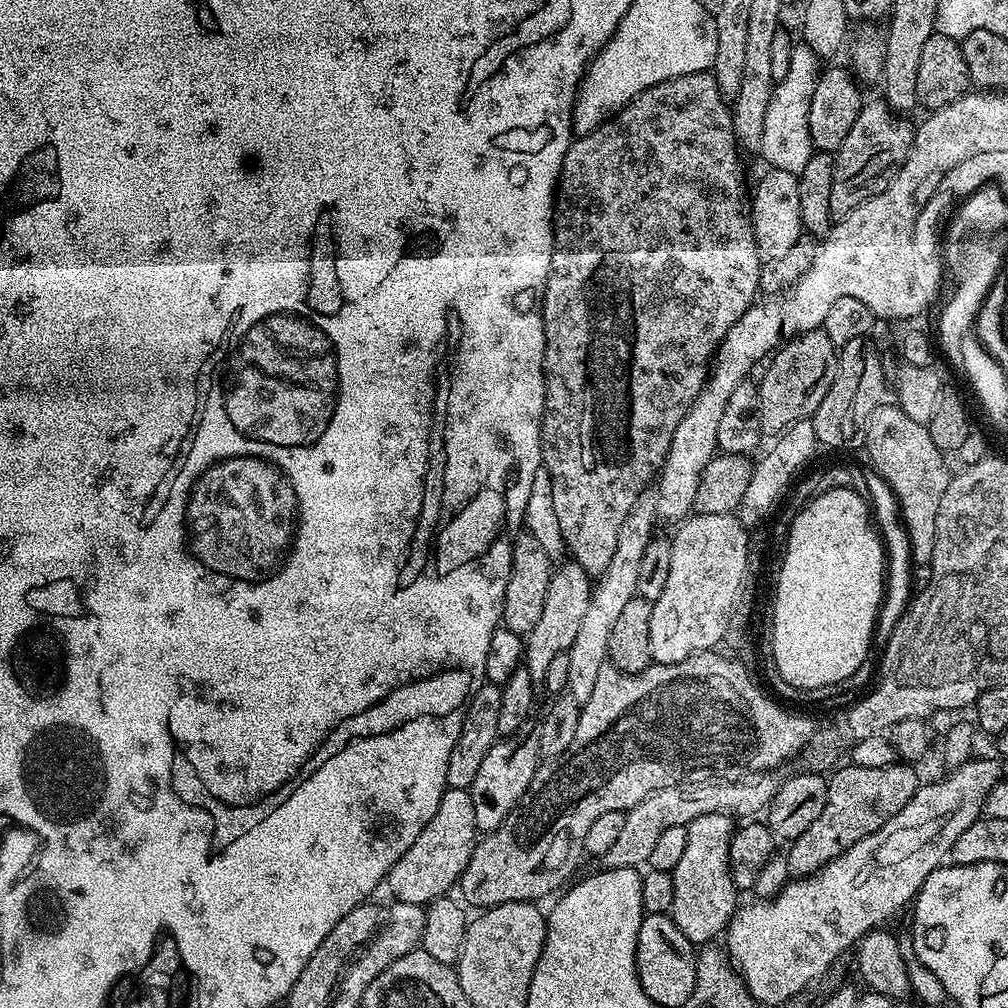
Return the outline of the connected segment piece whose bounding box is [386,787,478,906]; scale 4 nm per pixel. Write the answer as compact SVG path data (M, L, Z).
M445 788L442 802L438 802L438 814L426 822L422 834L414 838L414 846L410 846L410 850L406 850L406 854L402 854L402 858L398 858L395 866L388 871L386 888L393 892L396 900L425 906L439 896L449 895L466 870L477 839L471 791L467 788Z

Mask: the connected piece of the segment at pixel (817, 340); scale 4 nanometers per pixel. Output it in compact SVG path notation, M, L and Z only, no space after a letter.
M822 330L801 332L799 336L789 339L767 364L764 377L758 380L760 426L765 433L779 434L794 422L811 418L822 398L826 398L838 370L838 345L830 342Z

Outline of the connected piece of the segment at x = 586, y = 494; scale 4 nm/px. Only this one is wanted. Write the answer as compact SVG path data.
M711 71L686 74L685 76L679 76L673 80L667 80L661 84L650 86L642 94L635 96L625 108L615 113L614 118L605 119L604 123L601 124L600 127L595 128L590 134L576 136L571 146L566 150L566 158L562 162L560 182L556 190L554 223L552 226L554 246L552 247L550 274L546 278L544 303L542 305L546 346L544 347L544 417L542 418L542 426L540 427L540 454L542 457L542 467L552 476L552 485L554 486L554 511L558 517L558 527L562 530L562 538L564 539L564 547L567 555L571 557L575 564L582 566L582 570L586 570L586 574L589 578L599 578L606 570L606 566L610 566L610 561L614 558L614 549L618 547L618 529L622 527L622 522L626 522L626 514L630 514L630 510L634 510L634 502L638 502L638 498L641 494L651 485L648 483L650 483L651 480L653 483L654 477L659 473L660 469L664 467L664 459L670 450L670 442L674 438L674 430L678 426L678 422L682 422L682 418L690 410L690 406L696 401L698 394L704 388L704 383L708 380L708 374L712 367L716 349L720 347L720 343L724 341L726 334L730 328L734 326L734 322L738 322L738 318L742 318L742 314L746 314L746 310L752 307L754 301L757 299L762 261L760 259L760 252L756 249L756 239L754 238L754 230L752 229L750 200L746 192L744 196L744 168L740 165L740 155L742 155L742 149L740 145L736 143L734 122L732 121L732 109L729 101L720 92L716 77L712 75Z

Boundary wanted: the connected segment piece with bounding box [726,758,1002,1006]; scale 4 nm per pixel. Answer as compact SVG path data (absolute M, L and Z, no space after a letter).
M973 758L966 761L962 766L951 769L947 773L949 776L945 780L936 780L933 784L928 782L921 783L916 793L910 798L910 802L906 802L906 806L902 806L902 810L898 810L898 814L894 814L894 818L890 818L890 822L886 822L878 830L874 830L874 834L870 834L866 838L862 838L858 842L854 842L854 846L850 846L838 858L834 858L828 864L822 867L812 876L801 876L787 883L781 892L772 899L753 899L753 904L737 907L736 913L732 915L726 929L726 937L728 936L728 944L726 943L726 951L729 960L732 961L735 969L739 972L740 977L744 980L744 985L748 988L748 993L755 998L762 1006L768 1004L784 1004L787 1000L792 1000L799 994L803 988L808 988L815 982L819 976L824 976L828 972L828 967L843 954L844 951L851 949L867 932L879 929L886 920L890 919L895 912L900 911L915 901L916 896L920 893L920 888L926 882L926 878L930 878L930 874L935 868L941 867L949 859L954 842L958 842L958 837L962 835L962 830L967 830L969 826L974 826L974 822L981 819L984 811L984 803L986 802L986 794L990 794L990 790L994 790L994 786L1001 783L1000 764L996 760L979 760Z

